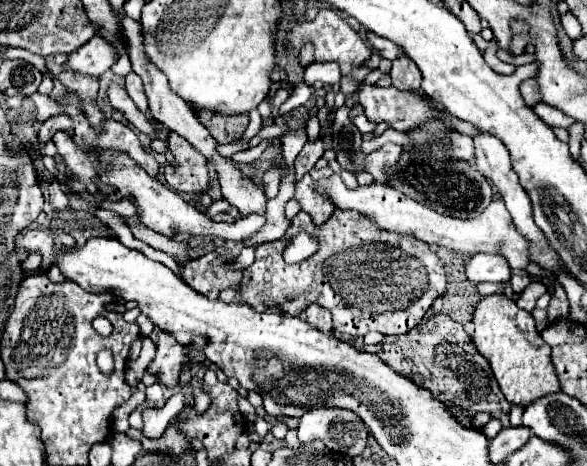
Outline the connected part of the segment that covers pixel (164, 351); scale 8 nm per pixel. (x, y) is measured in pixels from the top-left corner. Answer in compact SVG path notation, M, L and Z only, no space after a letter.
M159 330L157 356L151 362L151 366L147 368L147 372L153 372L159 378L159 382L163 382L163 386L167 386L167 388L177 386L183 360L187 356L187 352L197 350L197 346L203 348L205 346L205 338L197 336L191 346L181 346L173 336L169 336L167 332Z

